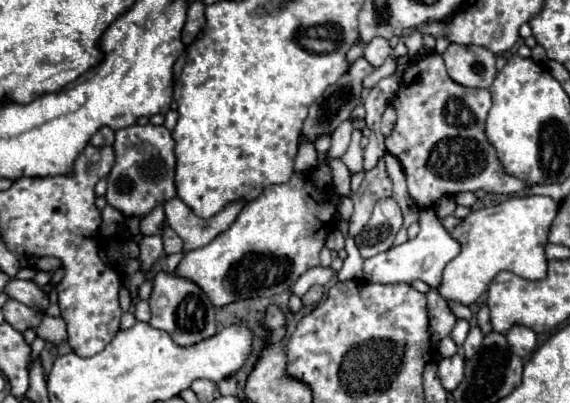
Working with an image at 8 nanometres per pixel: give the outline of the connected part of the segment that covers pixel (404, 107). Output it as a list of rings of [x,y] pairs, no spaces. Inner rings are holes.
[[[436,52],[416,56],[410,68],[402,76],[400,92],[390,102],[396,108],[398,120],[390,136],[386,136],[386,152],[392,154],[404,170],[408,182],[408,194],[420,208],[430,208],[438,198],[456,196],[460,192],[484,190],[490,194],[514,194],[528,188],[526,180],[520,180],[504,170],[500,158],[496,156],[496,148],[488,142],[484,132],[486,114],[492,106],[490,92],[486,88],[464,88],[456,84],[442,62],[442,56]]]

